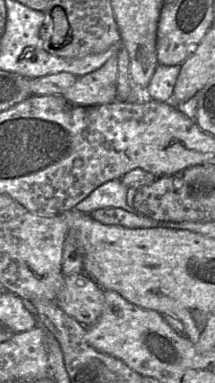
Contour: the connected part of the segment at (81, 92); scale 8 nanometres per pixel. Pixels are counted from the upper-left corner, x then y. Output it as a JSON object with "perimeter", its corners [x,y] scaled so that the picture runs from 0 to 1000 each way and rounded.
{"perimeter":[[[544,144],[512,149],[460,180],[372,198],[316,230],[293,253],[363,277],[437,277],[521,269],[544,258]]]}

